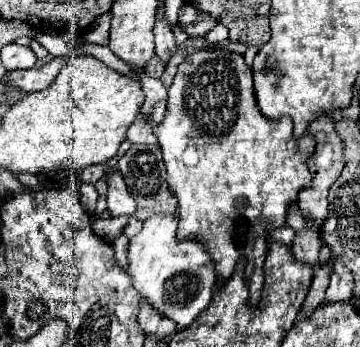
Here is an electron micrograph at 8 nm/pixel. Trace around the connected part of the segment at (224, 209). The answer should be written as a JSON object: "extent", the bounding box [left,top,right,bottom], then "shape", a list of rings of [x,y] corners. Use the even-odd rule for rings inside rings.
{"extent":[153,47,311,305],"shape":[[[207,47],[195,51],[179,65],[169,87],[165,117],[153,133],[163,151],[167,183],[179,199],[177,239],[201,241],[207,247],[221,281],[227,281],[233,275],[235,265],[245,259],[245,281],[251,289],[249,303],[257,305],[263,289],[263,263],[269,249],[267,227],[283,227],[289,205],[297,199],[297,193],[311,183],[311,173],[307,169],[307,155],[311,151],[299,151],[299,141],[293,139],[293,121],[289,117],[271,121],[259,113],[253,91],[253,73],[245,65],[241,53]]]}

